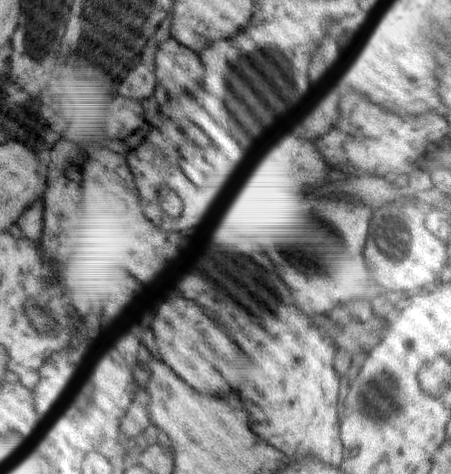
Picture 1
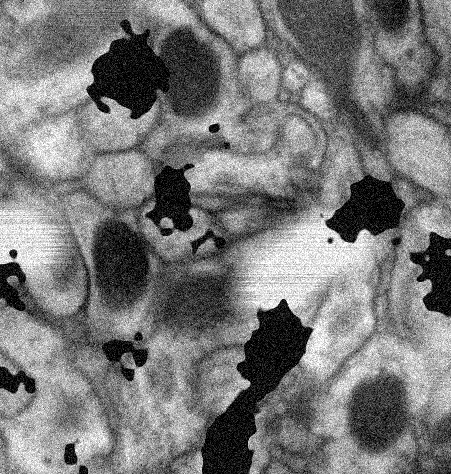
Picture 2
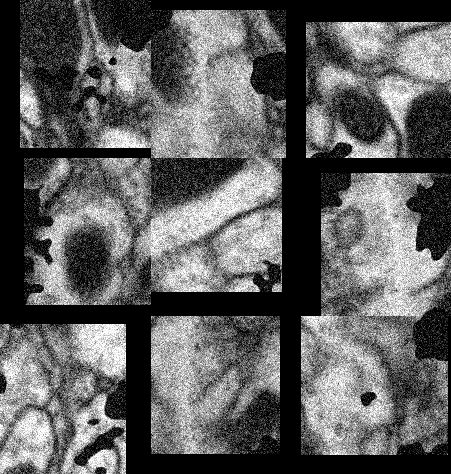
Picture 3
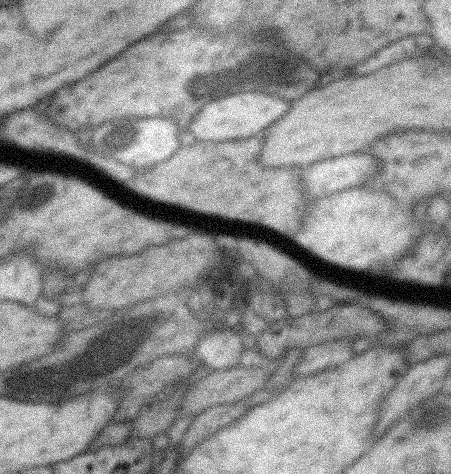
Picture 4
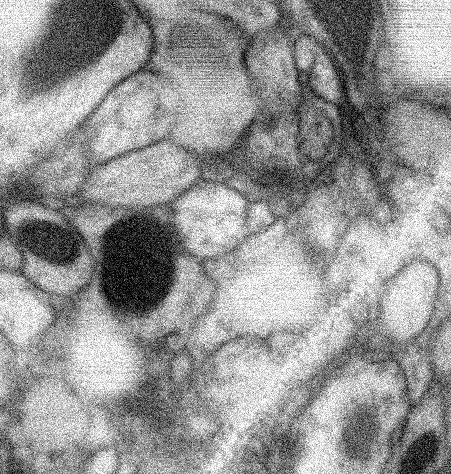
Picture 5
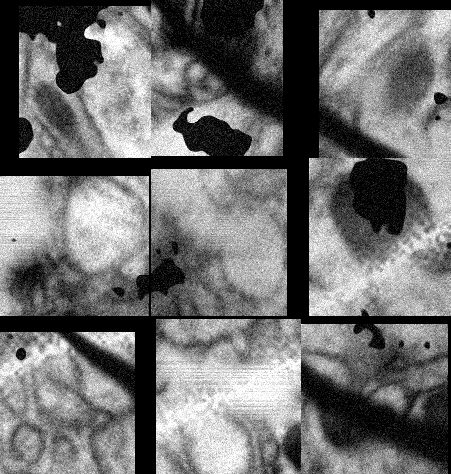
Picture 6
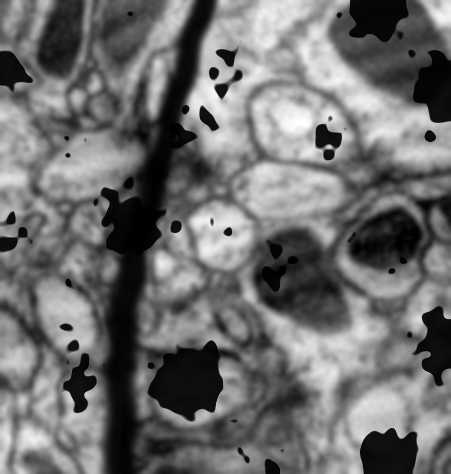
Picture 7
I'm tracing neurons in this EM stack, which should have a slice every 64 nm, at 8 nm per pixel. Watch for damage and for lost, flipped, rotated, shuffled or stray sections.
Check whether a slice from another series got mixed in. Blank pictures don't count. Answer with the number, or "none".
4

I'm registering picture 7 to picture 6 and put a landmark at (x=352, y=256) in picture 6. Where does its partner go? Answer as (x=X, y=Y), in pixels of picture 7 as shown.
(x=351, y=69)

